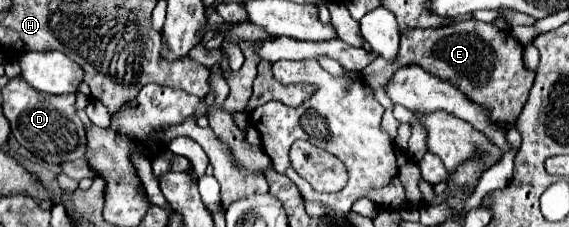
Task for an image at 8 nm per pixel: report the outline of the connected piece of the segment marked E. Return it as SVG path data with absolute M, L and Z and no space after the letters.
M464 20L450 28L428 28L428 30L408 30L400 36L400 56L396 56L396 64L388 64L384 58L378 58L368 68L362 70L370 86L374 88L376 100L382 100L384 84L400 66L416 64L422 66L432 76L438 76L444 82L456 84L460 92L464 92L476 104L484 104L488 108L488 116L496 122L514 124L522 106L528 100L528 92L534 82L534 72L524 68L524 48L510 34L496 30L492 24L480 20Z

